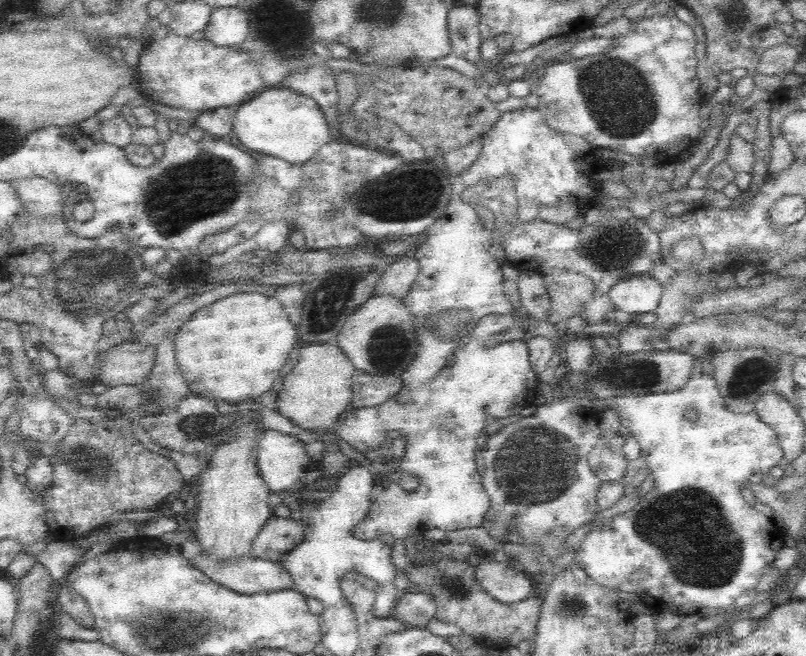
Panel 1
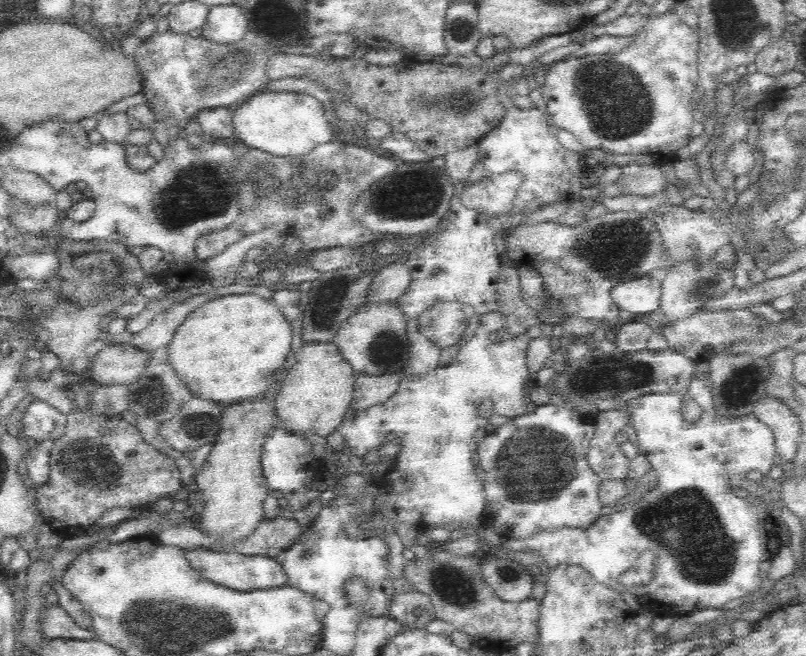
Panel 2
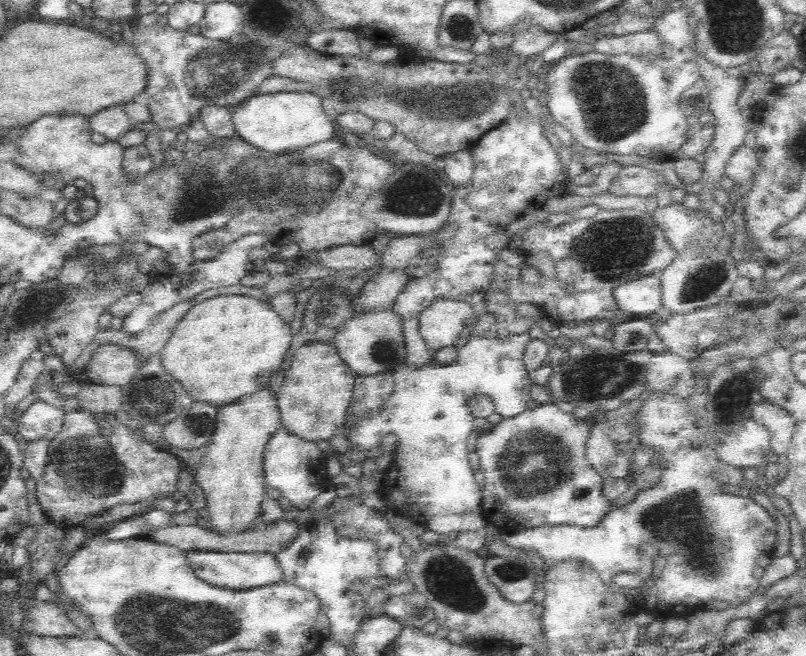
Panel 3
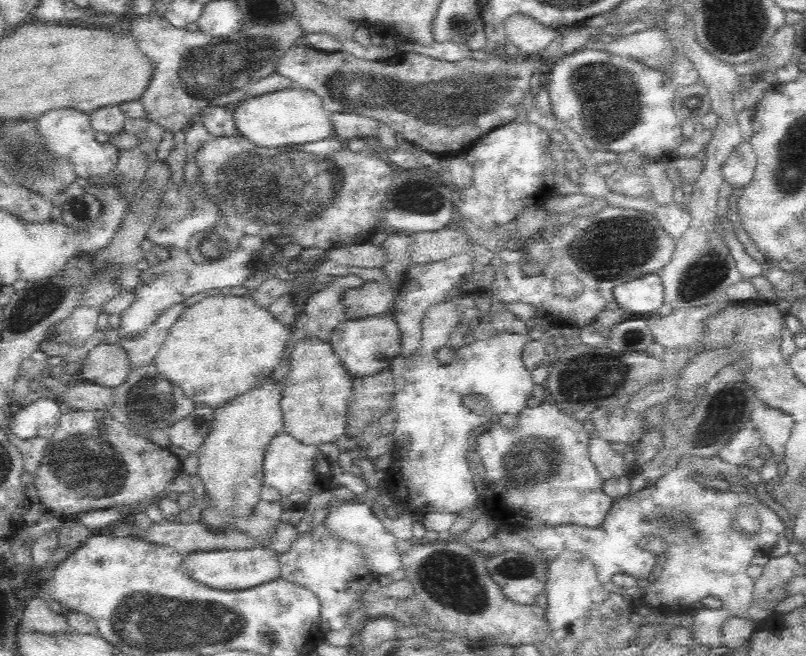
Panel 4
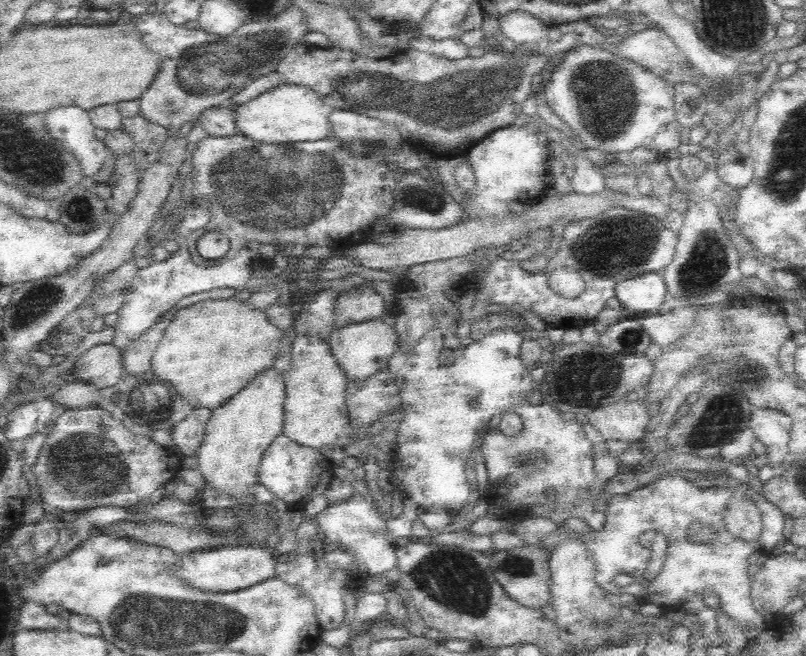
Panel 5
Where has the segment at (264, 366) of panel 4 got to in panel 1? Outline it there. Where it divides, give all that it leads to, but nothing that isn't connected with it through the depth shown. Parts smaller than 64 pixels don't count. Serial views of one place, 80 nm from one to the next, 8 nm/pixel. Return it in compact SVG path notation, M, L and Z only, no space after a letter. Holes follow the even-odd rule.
M248 290L230 294L222 300L200 308L177 330L174 345L177 366L182 370L181 374L189 384L192 394L232 404L244 404L248 403L248 398L257 398L266 390L272 390L278 370L287 362L288 354L297 344L297 340L295 325L275 295L265 296Z

